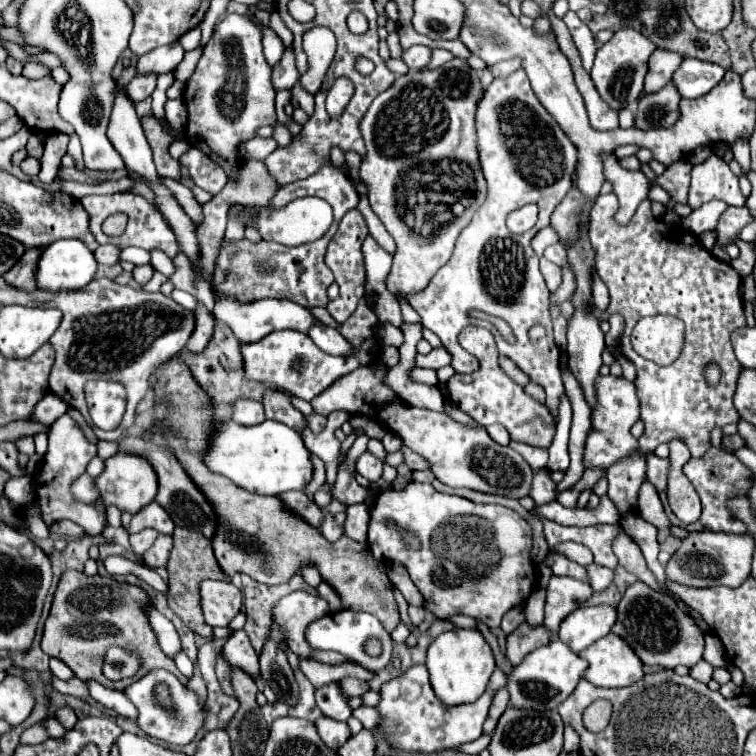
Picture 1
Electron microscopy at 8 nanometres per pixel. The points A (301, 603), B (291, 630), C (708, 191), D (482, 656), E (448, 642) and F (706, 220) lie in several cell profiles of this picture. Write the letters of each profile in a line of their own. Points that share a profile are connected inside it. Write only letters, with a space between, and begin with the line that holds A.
A B
C
D E
F

